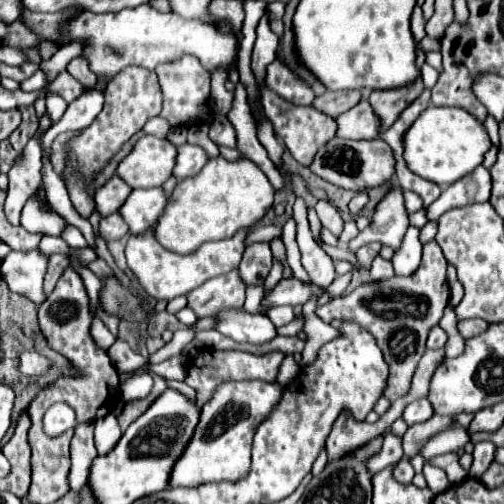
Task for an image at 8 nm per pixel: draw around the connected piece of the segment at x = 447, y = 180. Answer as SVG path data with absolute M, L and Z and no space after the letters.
M429 106L403 136L403 158L407 168L441 188L447 188L455 180L469 174L483 162L491 142L487 130L471 114L461 108L435 108Z

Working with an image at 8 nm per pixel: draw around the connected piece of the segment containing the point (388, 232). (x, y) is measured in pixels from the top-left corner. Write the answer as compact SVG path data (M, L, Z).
M393 180L389 184L391 190L375 206L371 224L365 230L361 230L353 242L349 242L351 252L369 242L381 242L391 246L393 250L397 250L397 246L401 244L401 238L409 226L409 212L405 208L403 188Z

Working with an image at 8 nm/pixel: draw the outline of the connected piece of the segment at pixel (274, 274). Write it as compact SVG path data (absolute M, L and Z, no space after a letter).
M275 258L275 260L273 260L273 266L271 266L271 272L269 272L267 280L265 280L265 290L269 290L269 286L273 286L273 282L279 282L281 276L283 276L283 266L281 266L281 262Z

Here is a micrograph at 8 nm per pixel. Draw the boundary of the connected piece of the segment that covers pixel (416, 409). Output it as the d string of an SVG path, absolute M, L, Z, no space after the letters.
M423 398L423 400L415 400L411 404L405 406L403 410L403 420L411 426L411 424L417 424L417 422L425 422L429 416L433 416L433 408L429 406L429 400Z

